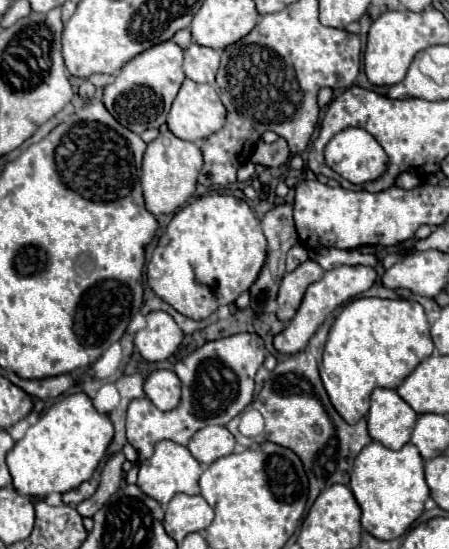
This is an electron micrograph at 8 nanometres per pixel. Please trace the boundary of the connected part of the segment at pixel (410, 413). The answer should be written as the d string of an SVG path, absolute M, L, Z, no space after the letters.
M375 388L367 414L369 436L391 450L403 448L417 422L415 410L389 388Z

